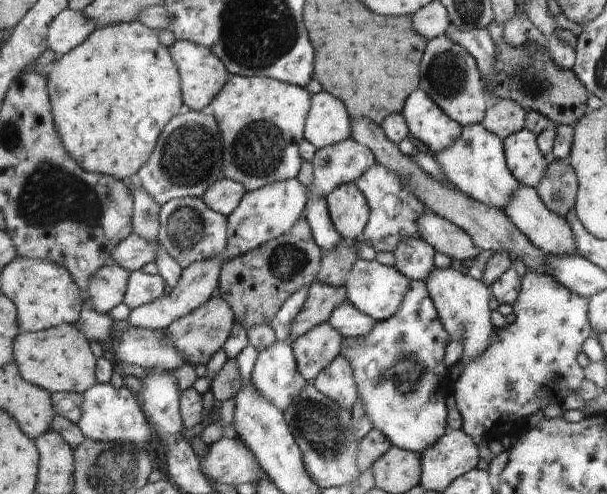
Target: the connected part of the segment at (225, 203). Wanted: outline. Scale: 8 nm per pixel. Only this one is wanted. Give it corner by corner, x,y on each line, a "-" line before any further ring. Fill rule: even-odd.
222,178
209,186
202,200
206,202
209,209
228,218
236,211
246,194
247,190
243,185

